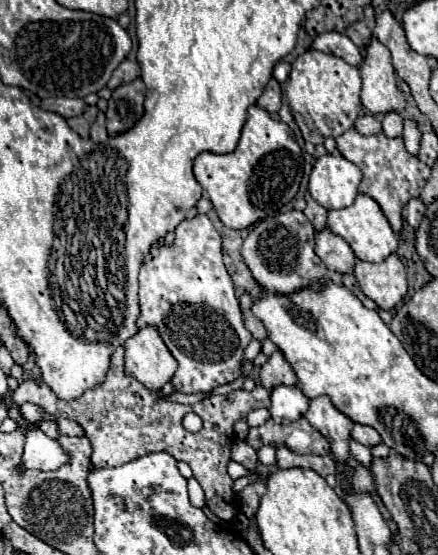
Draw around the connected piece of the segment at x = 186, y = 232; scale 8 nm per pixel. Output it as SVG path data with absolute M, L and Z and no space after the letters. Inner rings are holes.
M195 215L191 221L179 223L173 243L161 245L159 253L141 265L139 307L137 327L157 327L179 363L171 379L175 391L207 393L241 375L241 357L251 335L243 325L235 287L223 265L221 237L207 215Z

